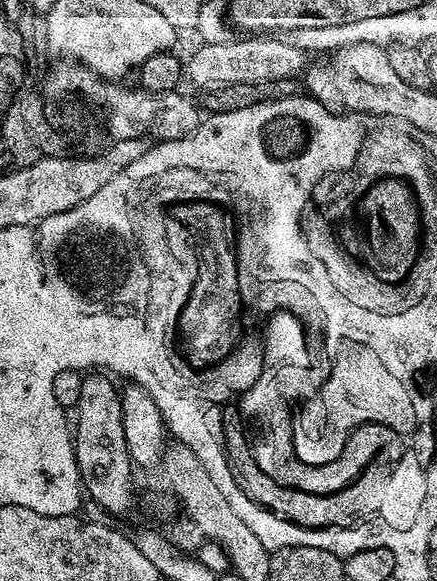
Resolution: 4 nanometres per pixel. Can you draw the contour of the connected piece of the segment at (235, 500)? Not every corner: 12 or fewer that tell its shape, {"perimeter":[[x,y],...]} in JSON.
{"perimeter":[[223,442],[195,452],[217,492],[268,552],[325,548],[345,560],[384,545],[366,525],[307,529],[239,487]]}

